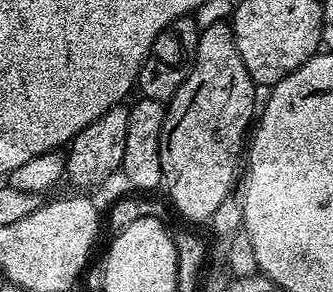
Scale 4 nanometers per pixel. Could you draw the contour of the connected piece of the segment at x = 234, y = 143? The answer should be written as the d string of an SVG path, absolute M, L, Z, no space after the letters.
M224 23L224 25L203 26L203 28L200 29L200 38L198 39L198 47L196 48L196 58L192 64L190 75L186 75L182 87L178 87L178 91L173 95L172 100L167 102L164 110L164 122L162 123L162 135L160 136L160 170L162 171L162 189L163 192L168 192L168 197L172 200L173 207L176 208L186 220L204 221L204 223L211 222L214 211L218 211L222 199L226 199L226 195L233 192L235 185L232 184L234 184L235 181L237 184L238 181L238 173L236 177L236 164L238 164L239 161L241 164L242 150L246 145L246 134L249 132L250 126L253 124L254 110L257 108L256 92L258 92L257 86L250 79L250 75L246 71L246 67L238 55L238 47L232 38L231 24Z

